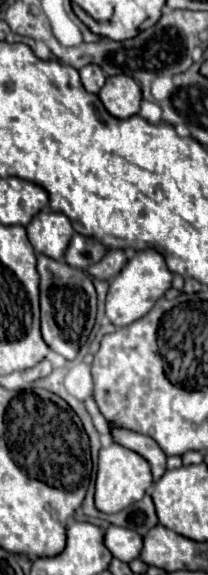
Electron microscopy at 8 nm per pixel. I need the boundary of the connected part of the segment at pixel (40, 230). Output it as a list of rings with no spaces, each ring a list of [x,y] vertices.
[[[48,208],[40,210],[32,218],[32,222],[26,226],[26,232],[36,252],[50,256],[54,260],[60,260],[64,256],[68,242],[74,236],[70,220],[64,214],[52,212]]]

